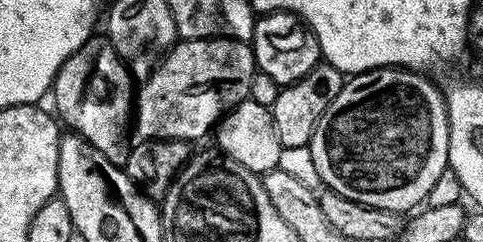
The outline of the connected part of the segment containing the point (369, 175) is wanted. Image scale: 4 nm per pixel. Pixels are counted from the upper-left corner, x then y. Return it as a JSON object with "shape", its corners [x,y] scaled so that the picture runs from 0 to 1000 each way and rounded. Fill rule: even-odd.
{"shape":[[[781,277],[776,293],[723,314],[710,339],[696,417],[663,483],[640,603],[646,665],[654,665],[654,715],[663,715],[681,785],[770,864],[826,880],[841,880],[847,855],[863,860],[880,826],[886,781],[894,781],[911,715],[928,702],[932,669],[923,417],[917,380],[907,380],[882,322],[880,306],[836,277]]]}

